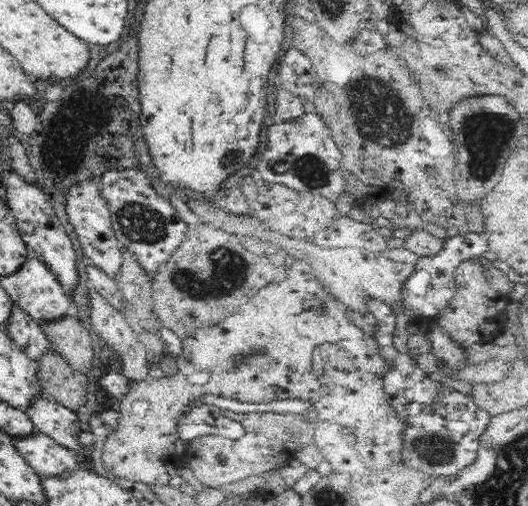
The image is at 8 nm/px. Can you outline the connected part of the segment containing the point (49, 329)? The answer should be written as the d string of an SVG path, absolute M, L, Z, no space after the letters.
M71 313L60 325L41 324L41 327L48 335L52 349L68 362L74 372L82 377L89 374L95 348L91 334L81 325L79 314Z

